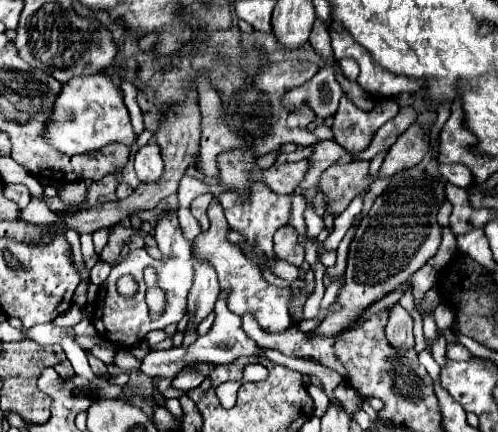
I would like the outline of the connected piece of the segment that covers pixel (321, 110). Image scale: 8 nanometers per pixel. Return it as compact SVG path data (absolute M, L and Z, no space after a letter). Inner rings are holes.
M324 65L324 69L320 69L308 83L288 91L288 95L284 95L284 105L296 107L296 103L304 103L318 117L328 119L336 113L342 95L344 91L336 79L336 69Z

